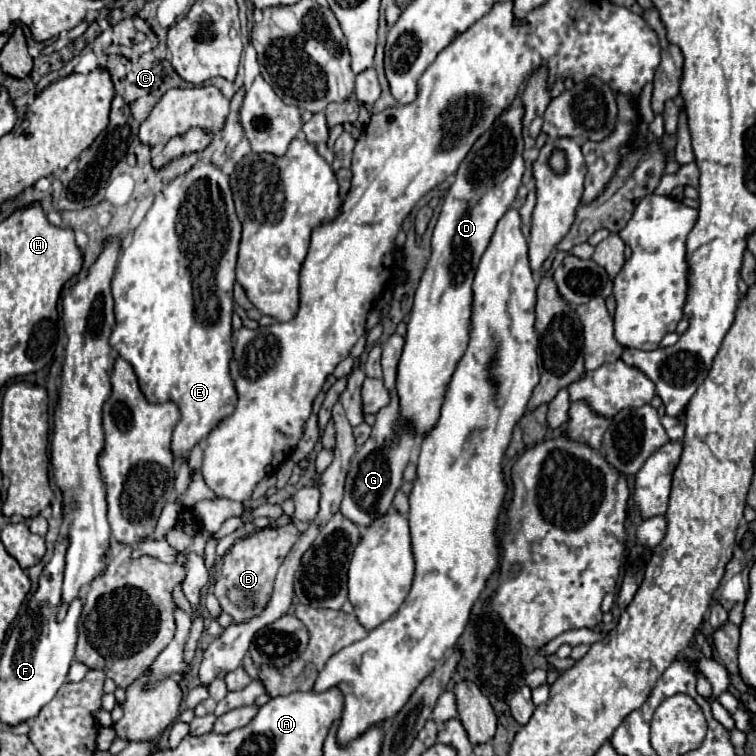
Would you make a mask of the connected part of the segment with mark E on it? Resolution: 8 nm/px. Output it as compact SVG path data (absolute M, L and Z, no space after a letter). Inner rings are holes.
M227 160L222 168L199 162L159 192L151 210L137 226L133 242L123 250L111 282L115 302L111 346L133 366L139 388L149 402L173 400L179 406L181 420L173 430L171 442L175 458L185 458L197 442L207 438L219 420L235 410L237 402L237 392L229 376L229 360L233 356L231 314L241 222L235 214L229 185L231 174L223 172L225 166L231 168Z

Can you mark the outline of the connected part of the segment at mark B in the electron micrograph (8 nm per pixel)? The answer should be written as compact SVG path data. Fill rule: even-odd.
M293 524L283 528L263 528L253 536L237 540L233 548L223 556L223 568L213 584L213 594L217 596L221 610L233 618L233 624L251 620L265 610L271 600L277 570L297 540L299 530Z

